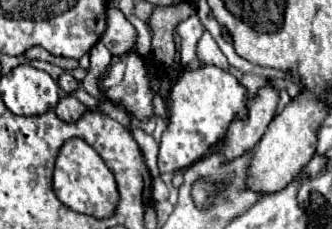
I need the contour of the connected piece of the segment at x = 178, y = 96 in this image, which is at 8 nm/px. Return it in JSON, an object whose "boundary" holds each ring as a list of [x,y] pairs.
{"boundary":[[[208,64],[184,70],[170,88],[168,126],[160,138],[158,170],[180,172],[200,160],[236,116],[246,116],[246,90],[230,72]]]}

